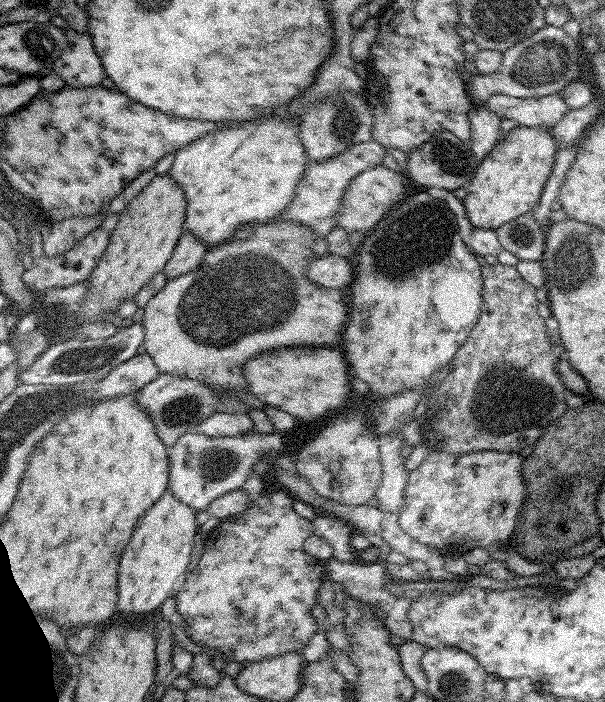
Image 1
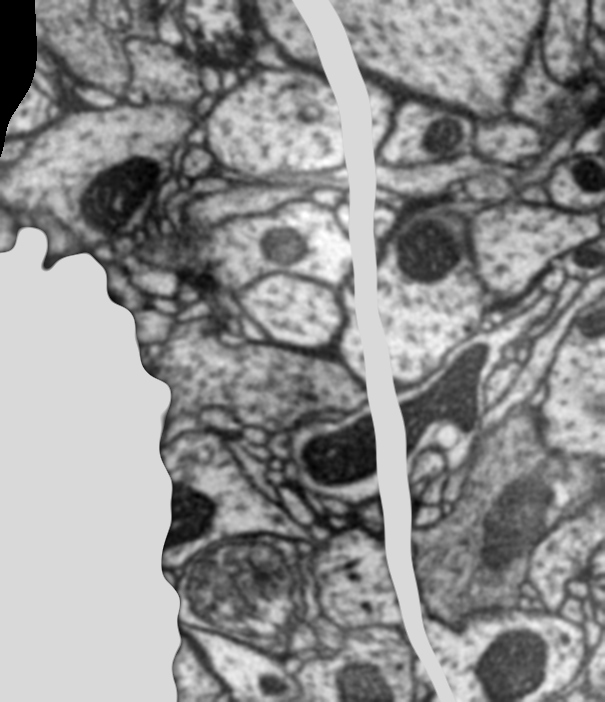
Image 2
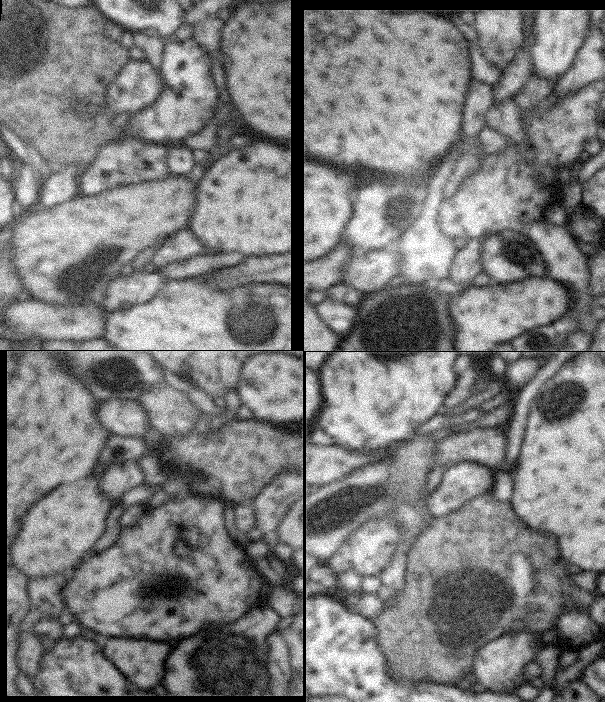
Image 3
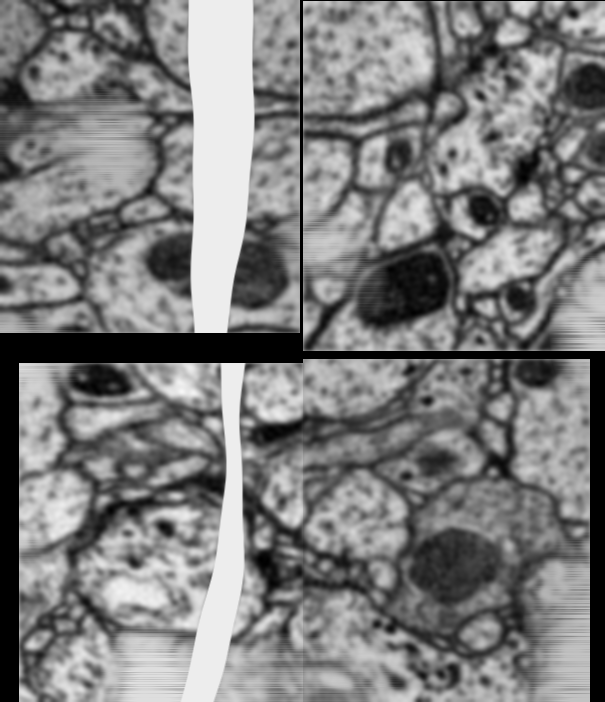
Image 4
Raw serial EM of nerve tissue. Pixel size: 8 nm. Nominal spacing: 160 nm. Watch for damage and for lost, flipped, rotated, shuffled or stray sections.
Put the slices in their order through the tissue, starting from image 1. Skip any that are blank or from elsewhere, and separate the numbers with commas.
1, 4, 3, 2

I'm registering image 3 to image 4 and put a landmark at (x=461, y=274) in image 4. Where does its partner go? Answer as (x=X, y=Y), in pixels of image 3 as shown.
(x=474, y=310)

